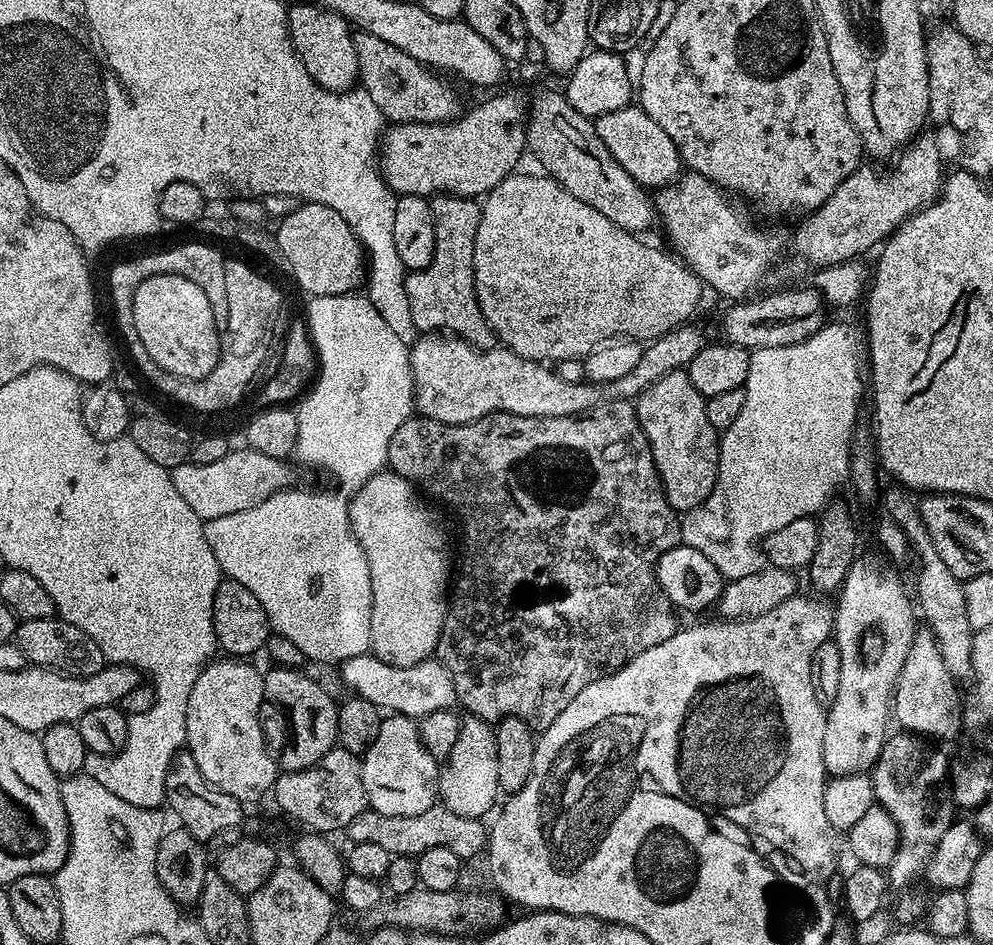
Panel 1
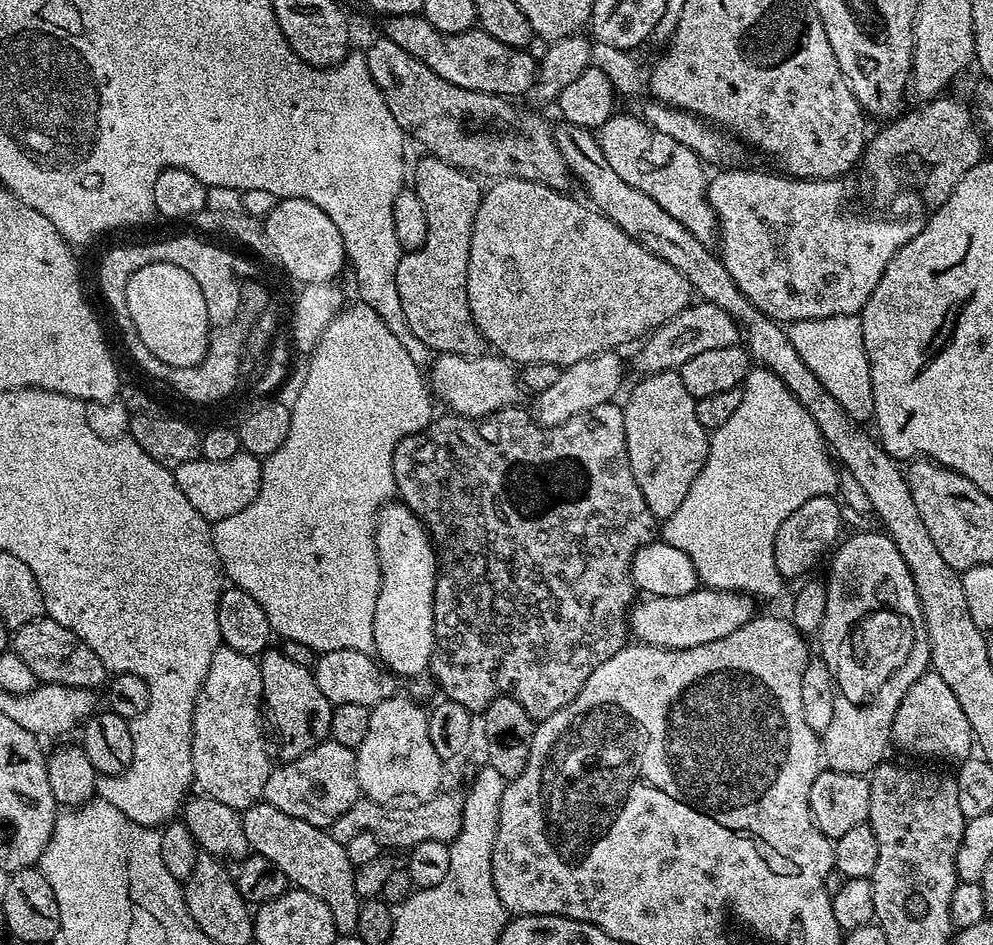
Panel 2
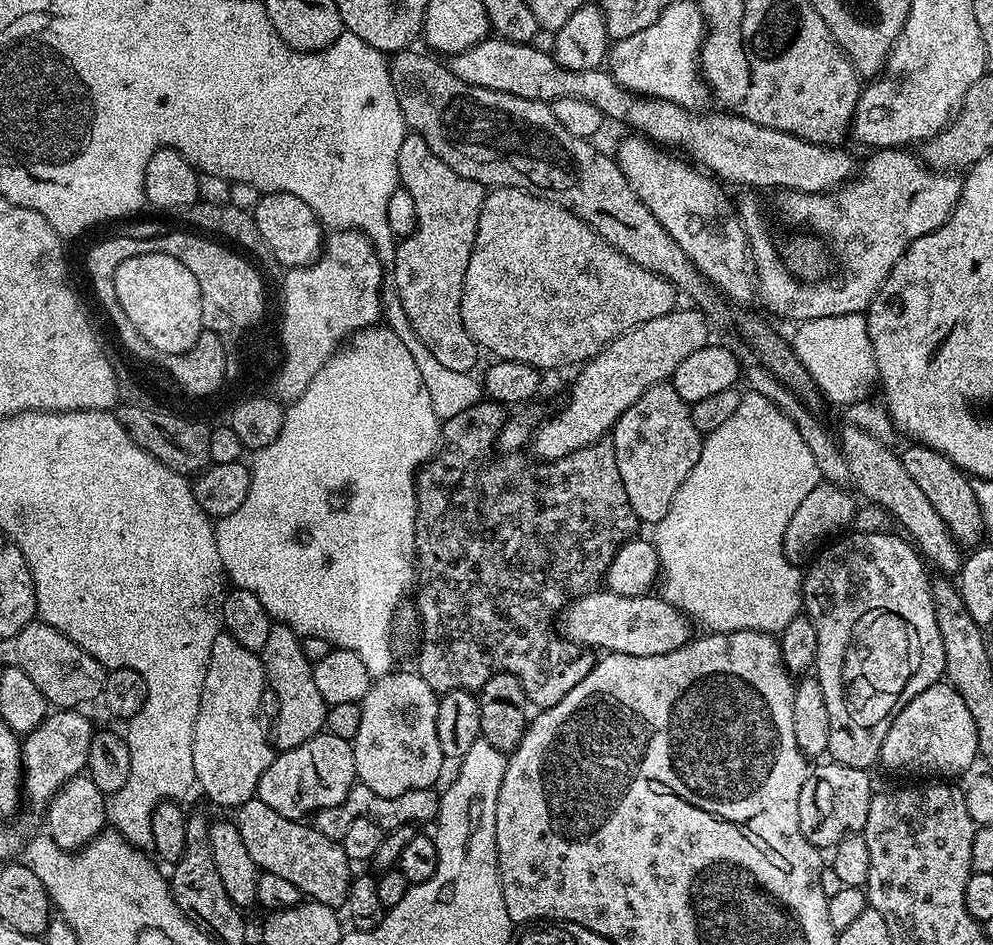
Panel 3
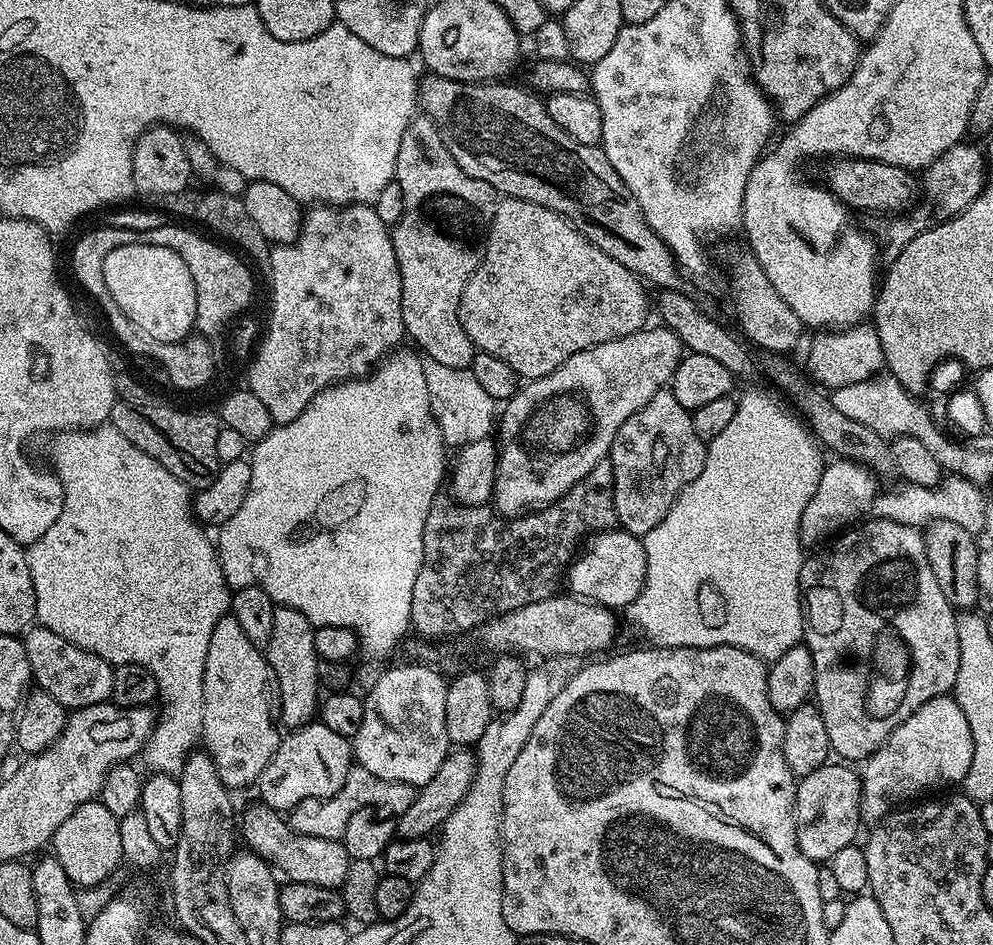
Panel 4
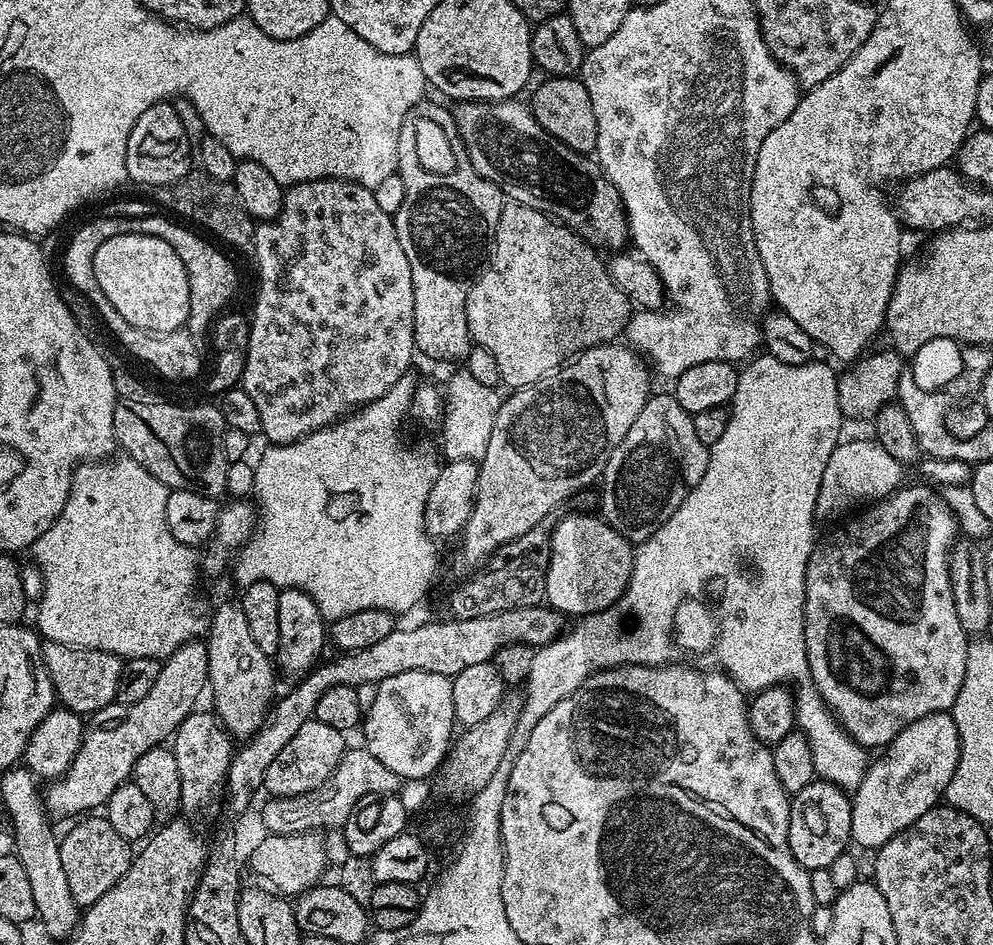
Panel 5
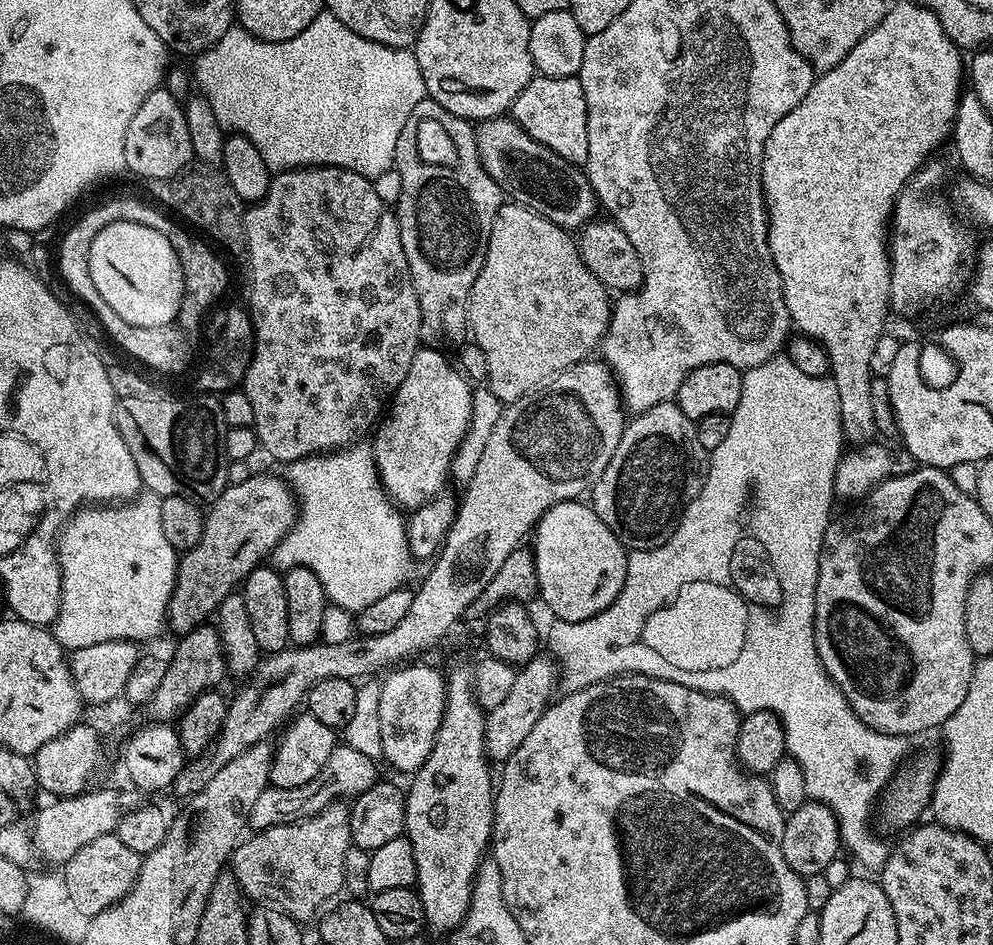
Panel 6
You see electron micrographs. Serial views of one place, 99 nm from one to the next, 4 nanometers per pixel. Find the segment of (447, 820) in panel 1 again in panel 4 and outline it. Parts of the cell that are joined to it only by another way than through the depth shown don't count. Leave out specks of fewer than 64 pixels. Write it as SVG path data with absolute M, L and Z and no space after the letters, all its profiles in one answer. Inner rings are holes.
M353 766L342 790L338 790L338 794L330 798L306 798L306 802L298 802L298 806L294 806L286 813L286 821L289 827L299 835L343 841L346 822L350 822L350 814L354 814L354 810L385 808L390 814L399 814L410 810L417 791L417 785L383 780L370 774L370 770Z

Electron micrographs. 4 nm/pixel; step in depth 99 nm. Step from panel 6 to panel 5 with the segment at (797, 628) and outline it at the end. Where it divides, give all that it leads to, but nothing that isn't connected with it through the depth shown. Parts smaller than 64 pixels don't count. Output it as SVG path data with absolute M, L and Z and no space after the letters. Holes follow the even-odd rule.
M760 355L749 359L739 369L738 390L734 390L734 398L730 405L730 422L726 422L726 431L722 434L722 438L718 438L718 442L714 442L710 446L708 465L706 466L706 474L702 474L702 482L698 482L698 486L694 486L690 490L690 494L684 499L682 506L678 506L678 510L674 510L674 514L670 514L668 521L652 537L643 540L635 549L632 557L632 577L624 593L606 610L577 619L573 623L576 624L573 628L571 625L555 640L551 640L543 648L536 649L534 663L530 669L524 692L528 694L531 692L560 692L561 698L565 700L570 698L570 694L574 694L574 690L581 688L595 672L602 672L605 668L619 668L629 664L663 666L679 661L681 658L688 658L684 656L697 656L698 659L708 663L705 665L722 666L723 671L731 676L748 694L761 692L764 688L795 686L796 723L799 731L803 732L804 737L808 739L817 777L821 780L828 780L831 784L836 784L842 789L854 790L860 785L864 773L868 770L869 753L862 745L849 738L827 704L824 703L824 699L818 694L818 690L812 685L812 675L808 669L808 651L804 641L806 566L818 540L815 502L818 500L819 486L822 485L822 474L825 473L826 462L829 461L830 454L834 453L836 445L842 440L842 435L840 435L842 417L838 406L838 386L836 385L838 372L828 364L809 362L790 366L786 362L778 362L778 358L773 356Z

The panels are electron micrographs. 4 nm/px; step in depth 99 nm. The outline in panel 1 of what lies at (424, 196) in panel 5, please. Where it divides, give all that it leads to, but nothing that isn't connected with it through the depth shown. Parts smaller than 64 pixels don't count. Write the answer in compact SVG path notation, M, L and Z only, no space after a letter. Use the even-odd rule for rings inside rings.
M437 194L431 197L430 203L432 205L432 213L434 214L434 258L430 258L430 264L425 268L409 271L404 277L404 293L406 294L406 299L410 301L410 314L414 317L416 331L420 334L436 334L443 330L445 333L459 336L461 340L465 340L467 344L472 345L474 348L486 349L497 347L496 331L488 325L482 310L478 306L476 287L474 286L474 238L478 238L480 204L475 199L466 196L449 196L447 194Z

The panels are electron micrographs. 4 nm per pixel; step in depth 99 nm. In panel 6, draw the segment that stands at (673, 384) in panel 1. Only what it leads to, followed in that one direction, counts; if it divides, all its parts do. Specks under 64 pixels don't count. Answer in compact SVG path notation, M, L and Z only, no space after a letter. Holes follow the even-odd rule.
M669 402L650 406L650 410L627 421L614 458L591 489L591 507L621 544L640 546L643 540L655 541L677 523L684 508L702 490L708 477L709 455L698 442L696 421L686 418L678 405Z

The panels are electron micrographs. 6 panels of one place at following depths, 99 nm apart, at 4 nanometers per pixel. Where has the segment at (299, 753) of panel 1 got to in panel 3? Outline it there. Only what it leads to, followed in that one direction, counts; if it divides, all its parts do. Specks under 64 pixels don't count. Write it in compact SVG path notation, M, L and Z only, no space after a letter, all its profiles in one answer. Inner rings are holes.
M273 623L270 634L266 638L266 646L259 652L260 661L264 663L264 675L267 687L276 695L276 721L270 724L270 739L280 752L290 750L294 746L302 746L302 742L310 742L310 738L319 736L325 731L329 705L325 704L322 694L318 694L318 685L314 682L311 662L300 645L301 637L285 624Z

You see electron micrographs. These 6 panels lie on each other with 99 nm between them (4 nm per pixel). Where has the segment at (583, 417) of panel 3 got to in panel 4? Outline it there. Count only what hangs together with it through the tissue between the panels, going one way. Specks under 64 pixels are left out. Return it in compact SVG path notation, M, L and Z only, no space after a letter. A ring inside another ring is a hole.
M645 326L634 334L626 334L617 340L602 342L598 346L582 350L578 354L566 358L566 362L562 362L562 366L558 366L550 374L540 376L536 380L529 380L523 386L517 387L516 392L506 401L498 416L498 455L496 457L496 481L492 491L492 500L494 505L496 504L497 509L495 508L495 511L501 517L515 518L529 510L539 509L545 504L553 504L559 496L565 496L578 481L586 478L586 474L590 474L590 470L594 470L594 466L598 466L600 460L605 459L611 453L612 443L622 426L622 422L626 422L626 418L630 418L630 414L642 410L642 406L646 406L646 402L650 402L650 398L654 398L654 394L661 391L671 381L674 370L680 364L680 357L686 352L684 341L681 340L680 335L671 332L666 327L652 327Z

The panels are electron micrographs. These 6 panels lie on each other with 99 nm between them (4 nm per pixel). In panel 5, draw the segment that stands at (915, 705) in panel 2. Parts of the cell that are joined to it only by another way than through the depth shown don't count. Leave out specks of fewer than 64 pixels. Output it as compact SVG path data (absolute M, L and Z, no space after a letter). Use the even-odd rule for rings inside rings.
M951 711L935 712L926 718L918 718L918 722L910 722L910 726L902 729L886 745L880 755L884 756L878 757L877 760L875 757L869 763L862 782L850 796L852 802L851 843L857 844L860 848L872 848L871 850L879 850L886 842L890 842L890 838L906 830L918 818L922 818L922 814L926 814L931 808L941 803L944 788L950 782L960 757L960 735Z

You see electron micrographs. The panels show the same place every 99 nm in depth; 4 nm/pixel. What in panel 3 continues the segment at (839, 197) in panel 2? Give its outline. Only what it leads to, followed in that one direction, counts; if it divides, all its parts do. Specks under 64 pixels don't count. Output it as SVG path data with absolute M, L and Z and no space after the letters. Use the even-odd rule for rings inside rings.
M878 148L871 153L872 157L865 164L863 161L858 174L832 192L785 191L781 195L784 197L780 200L780 208L784 211L785 218L793 220L796 224L808 224L807 231L811 235L826 242L831 251L833 248L840 255L844 280L824 278L819 282L805 282L793 276L784 264L778 244L768 237L768 232L764 229L764 220L760 217L755 202L748 200L744 205L739 205L740 219L744 221L748 244L752 247L759 303L764 303L774 315L781 316L784 320L794 320L793 322L867 313L874 294L878 294L882 282L886 282L894 262L898 262L898 258L902 258L904 251L914 242L918 242L918 238L938 230L938 226L945 224L956 209L956 203L962 194L964 182L955 171L929 168L919 155L911 156L910 153L911 151L903 148Z

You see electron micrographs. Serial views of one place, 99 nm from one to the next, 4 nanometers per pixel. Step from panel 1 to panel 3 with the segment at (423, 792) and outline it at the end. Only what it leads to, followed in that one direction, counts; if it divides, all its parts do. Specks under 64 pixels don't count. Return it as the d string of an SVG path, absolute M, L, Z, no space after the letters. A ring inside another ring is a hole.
M393 670L381 675L364 695L360 704L362 723L358 725L358 734L352 741L356 779L365 784L374 794L397 796L410 790L431 788L437 782L440 771L446 765L442 746L438 746L438 694L420 677L419 671L399 672Z

